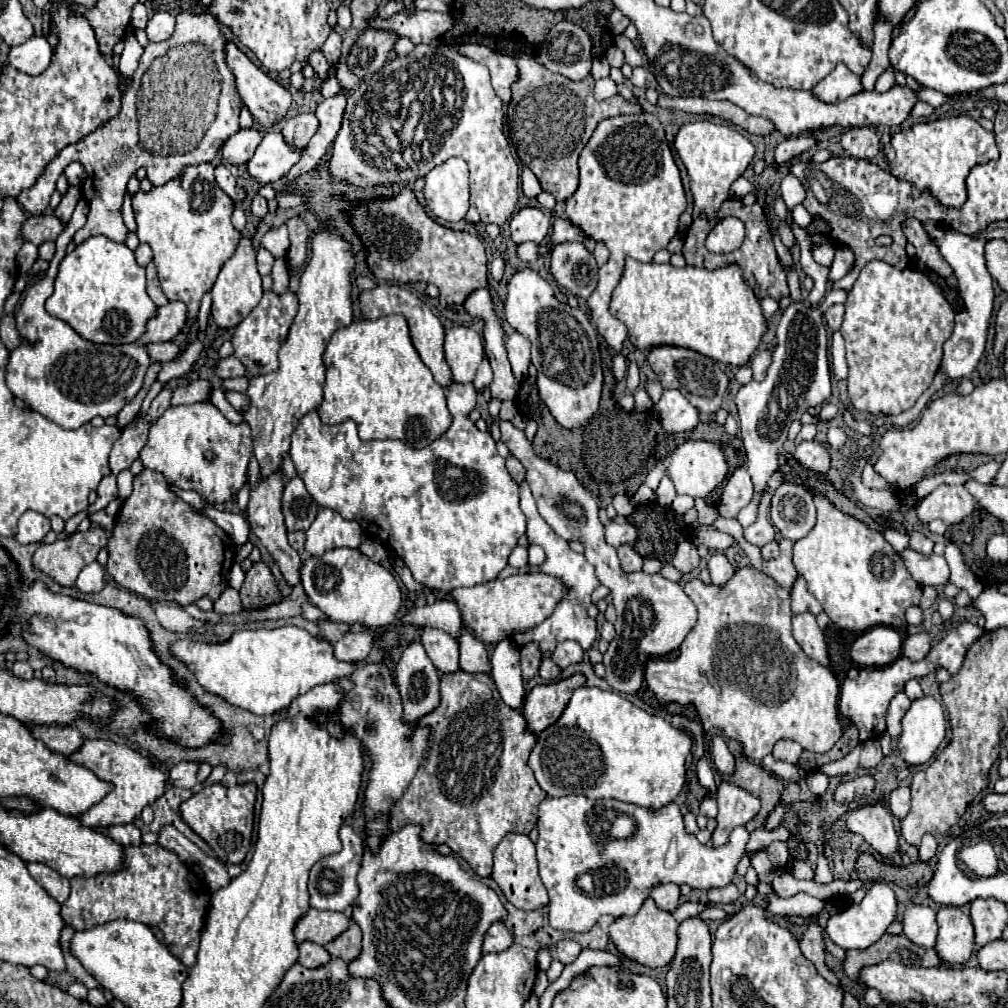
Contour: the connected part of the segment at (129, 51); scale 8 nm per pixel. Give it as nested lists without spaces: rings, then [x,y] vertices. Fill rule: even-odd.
[[[128,34],[124,38],[124,52],[120,56],[120,62],[118,62],[118,72],[124,74],[126,78],[132,78],[132,74],[136,72],[138,68],[138,62],[140,62],[140,56],[142,56],[142,46],[136,42],[134,34]]]

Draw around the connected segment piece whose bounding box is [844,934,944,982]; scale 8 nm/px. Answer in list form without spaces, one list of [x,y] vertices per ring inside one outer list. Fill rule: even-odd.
[[[884,934],[876,944],[866,950],[848,950],[844,970],[852,982],[860,982],[860,968],[874,966],[884,960],[894,960],[904,966],[922,966],[922,968],[940,968],[944,960],[934,948],[922,948],[910,942],[904,934],[892,936]]]

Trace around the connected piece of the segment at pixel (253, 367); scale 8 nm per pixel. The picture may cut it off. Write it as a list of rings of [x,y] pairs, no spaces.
[[[272,290],[264,292],[260,304],[244,318],[234,334],[232,334],[232,344],[234,344],[234,356],[246,366],[250,376],[262,376],[278,370],[278,350],[288,338],[288,330],[294,322],[298,310],[298,298],[294,292],[284,292],[284,294],[274,294]]]

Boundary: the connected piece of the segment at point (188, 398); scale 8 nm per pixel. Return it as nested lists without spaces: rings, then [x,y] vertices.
[[[204,380],[188,382],[186,386],[178,386],[172,394],[172,406],[186,406],[186,404],[196,404],[204,402],[210,396],[210,384]]]

